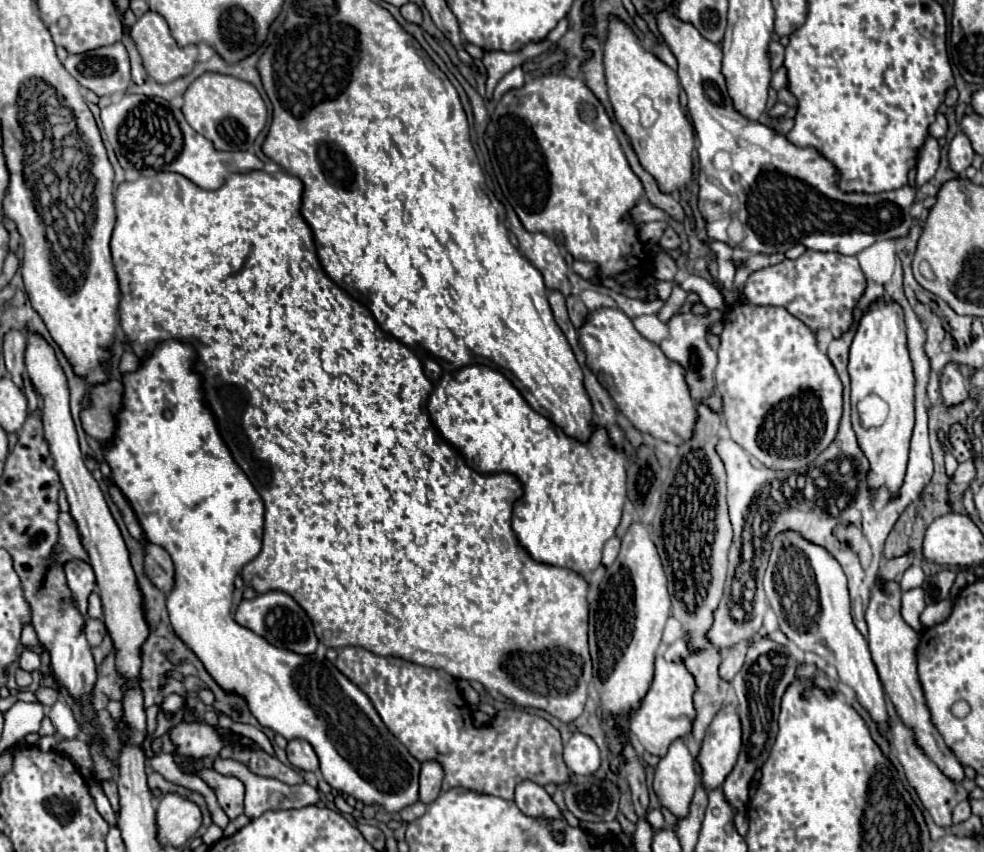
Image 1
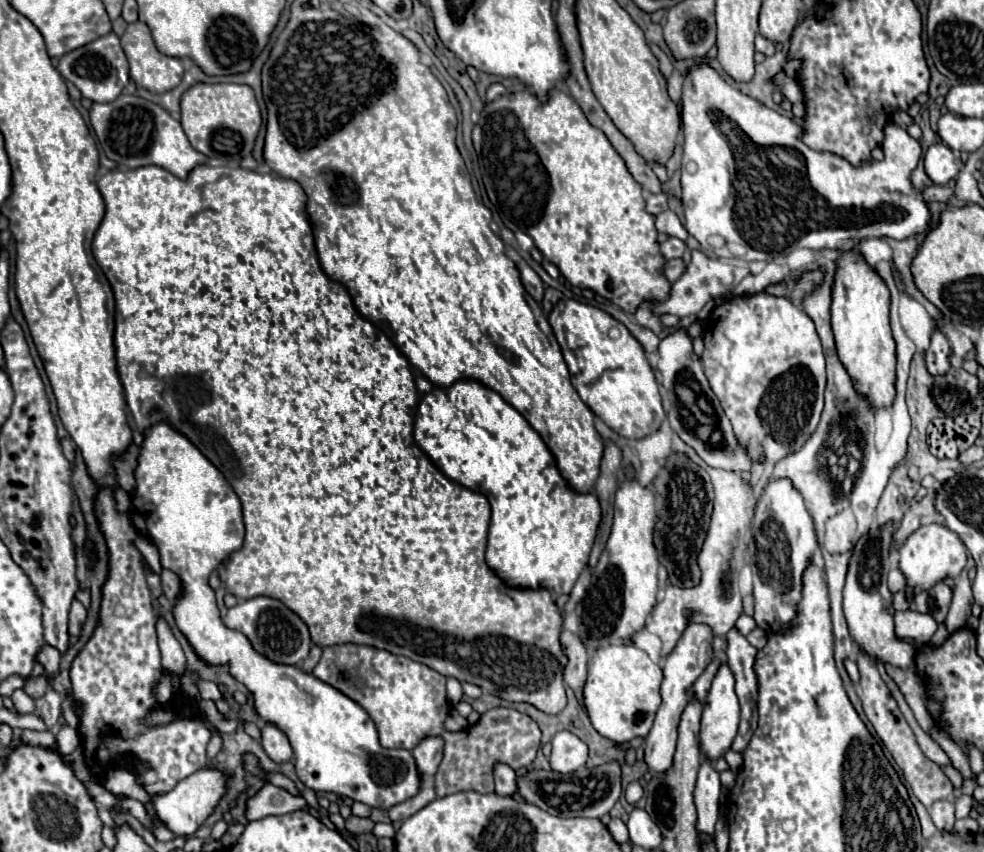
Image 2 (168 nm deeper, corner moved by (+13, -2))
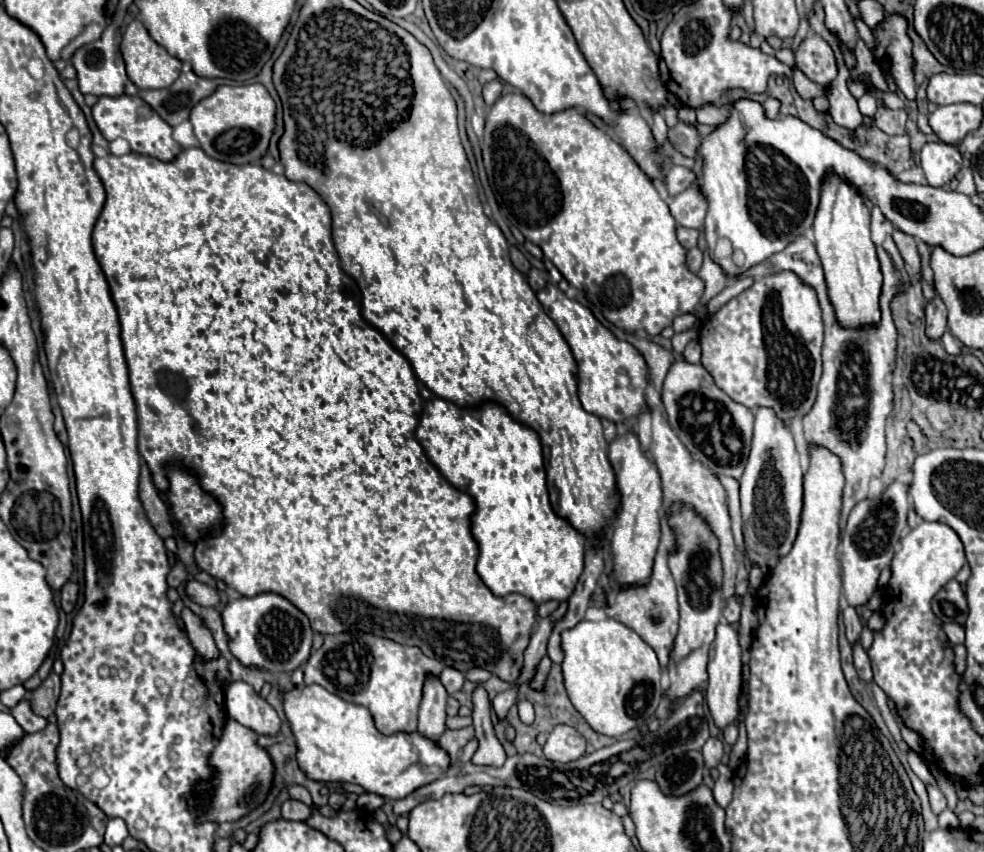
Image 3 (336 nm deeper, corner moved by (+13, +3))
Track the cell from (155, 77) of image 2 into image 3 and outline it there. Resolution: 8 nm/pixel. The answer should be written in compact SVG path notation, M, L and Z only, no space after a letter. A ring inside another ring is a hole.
M132 20L122 38L128 78L140 88L164 88L178 76L182 62L156 44L140 20Z

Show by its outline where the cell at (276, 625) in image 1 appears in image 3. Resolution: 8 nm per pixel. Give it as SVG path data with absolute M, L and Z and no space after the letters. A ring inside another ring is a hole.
M258 594L254 598L238 598L222 610L224 632L230 652L244 664L266 668L272 672L292 672L302 666L312 650L312 628L304 612L278 594Z

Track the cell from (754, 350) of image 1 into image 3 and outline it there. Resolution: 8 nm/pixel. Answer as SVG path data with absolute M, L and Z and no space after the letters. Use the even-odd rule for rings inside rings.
M790 270L764 276L732 298L702 324L698 342L702 346L702 366L732 400L748 408L770 406L786 422L792 422L792 416L804 416L810 412L816 400L816 386L822 376L822 312L816 290Z

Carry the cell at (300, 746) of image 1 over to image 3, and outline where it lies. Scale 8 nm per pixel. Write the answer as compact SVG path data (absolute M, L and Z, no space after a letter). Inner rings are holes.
M230 682L226 686L224 704L230 718L258 734L272 736L280 730L280 718L276 710L246 682Z

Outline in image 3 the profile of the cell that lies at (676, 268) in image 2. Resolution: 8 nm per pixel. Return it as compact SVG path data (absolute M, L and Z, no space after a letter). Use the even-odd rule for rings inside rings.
M698 248L688 250L686 264L688 264L688 268L690 268L692 272L698 272L698 270L700 270L700 266L702 266L702 250L698 250Z

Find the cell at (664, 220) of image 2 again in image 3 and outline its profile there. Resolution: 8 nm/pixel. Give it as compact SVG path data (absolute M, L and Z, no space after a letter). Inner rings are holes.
M700 184L676 194L670 204L670 212L676 218L676 222L686 228L702 228L706 208L708 202L704 198L704 192L700 190Z

